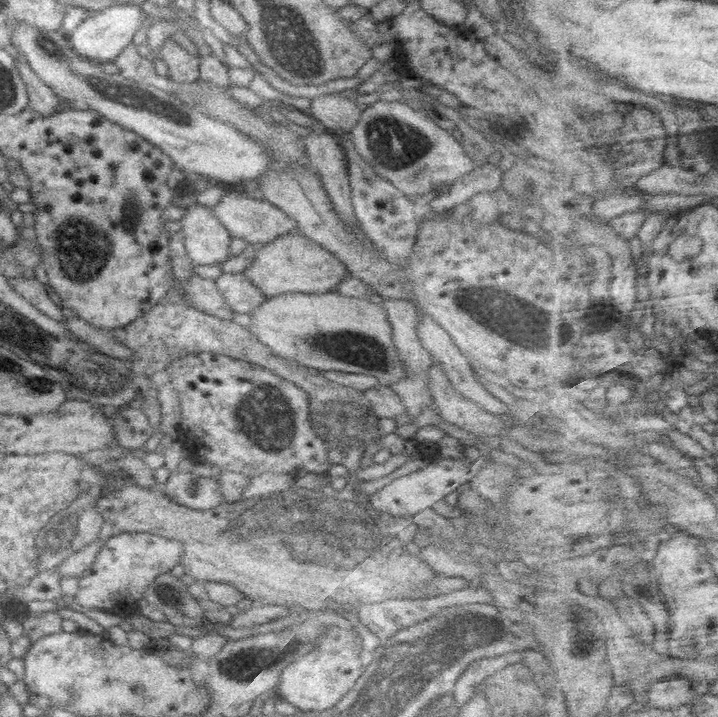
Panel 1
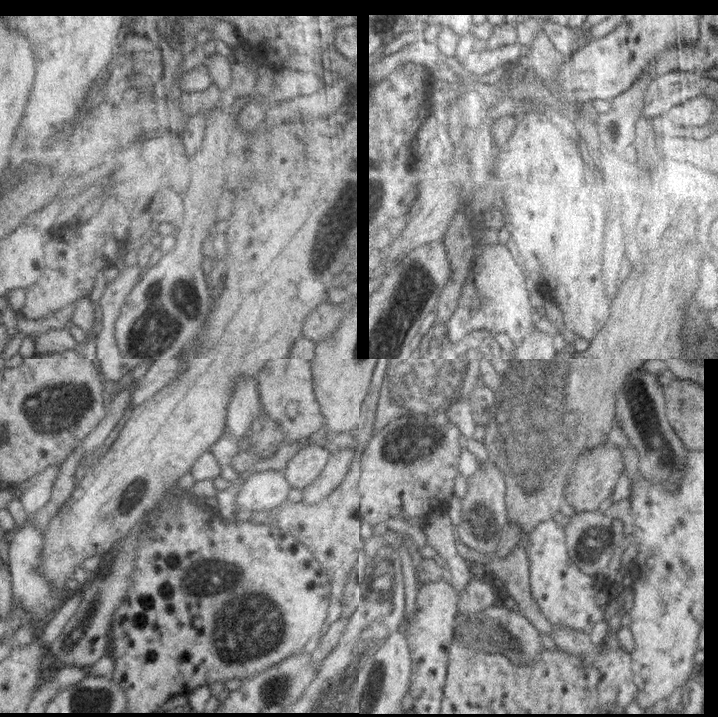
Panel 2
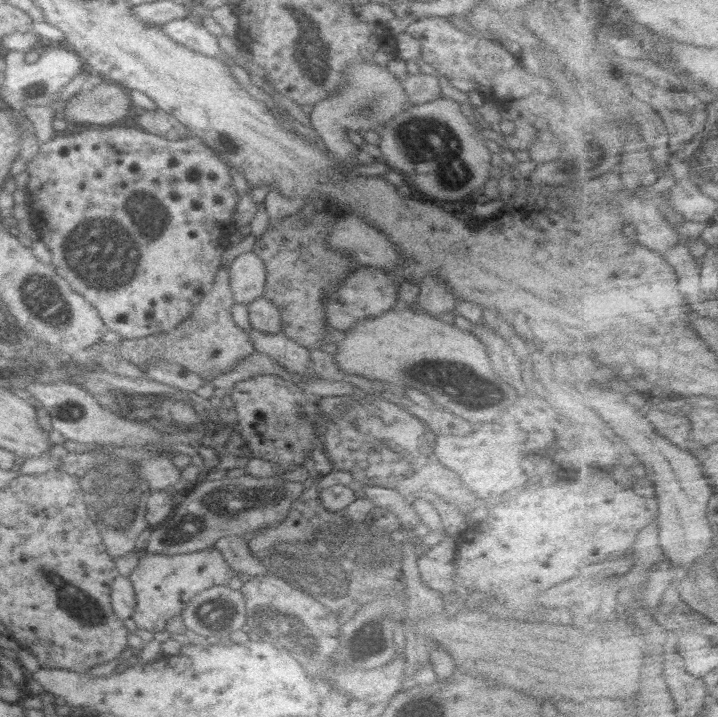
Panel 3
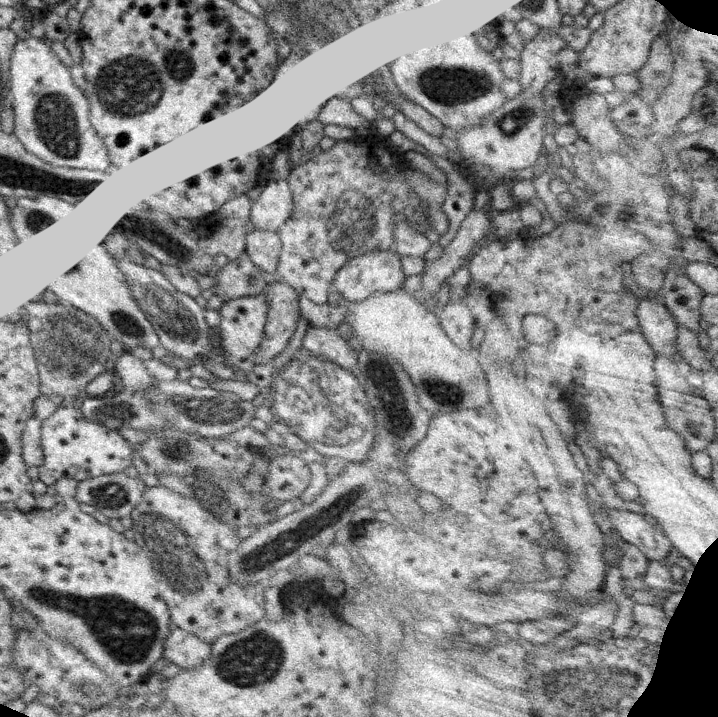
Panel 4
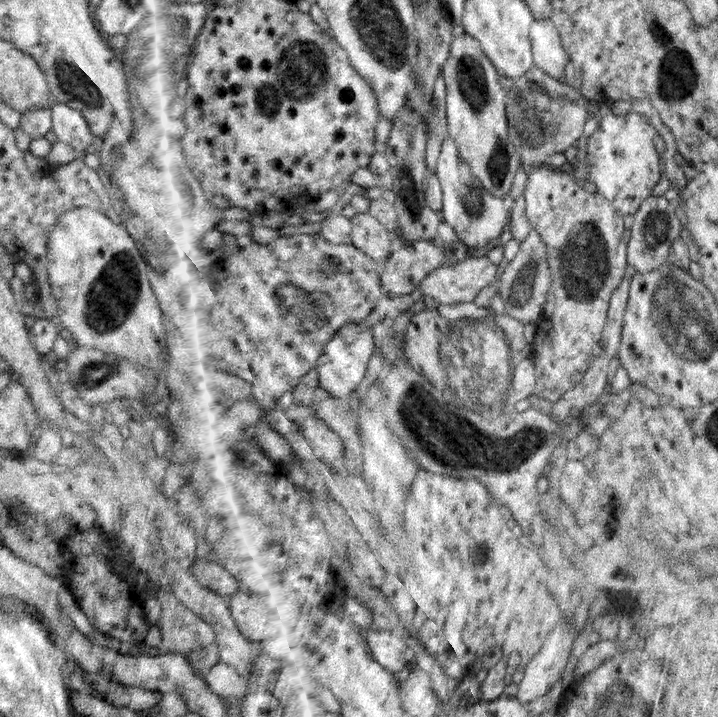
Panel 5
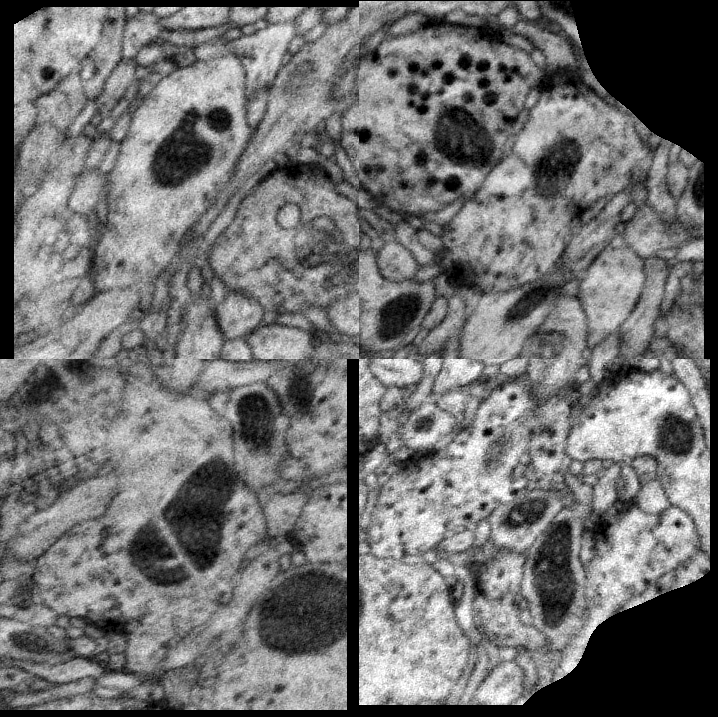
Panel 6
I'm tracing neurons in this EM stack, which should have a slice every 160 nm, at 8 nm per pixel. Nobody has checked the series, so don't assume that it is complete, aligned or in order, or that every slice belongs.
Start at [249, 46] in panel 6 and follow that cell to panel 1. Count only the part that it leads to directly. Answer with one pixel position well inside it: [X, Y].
[107, 33]

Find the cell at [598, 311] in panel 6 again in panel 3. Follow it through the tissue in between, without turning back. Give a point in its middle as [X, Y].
[7, 422]

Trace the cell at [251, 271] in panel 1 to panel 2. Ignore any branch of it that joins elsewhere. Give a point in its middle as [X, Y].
[285, 390]

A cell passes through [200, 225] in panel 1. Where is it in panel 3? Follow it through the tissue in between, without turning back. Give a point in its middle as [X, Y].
[247, 275]

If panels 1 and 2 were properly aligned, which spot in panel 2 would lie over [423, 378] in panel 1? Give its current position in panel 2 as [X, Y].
[408, 306]

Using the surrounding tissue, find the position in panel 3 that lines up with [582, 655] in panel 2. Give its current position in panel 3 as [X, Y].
[100, 613]

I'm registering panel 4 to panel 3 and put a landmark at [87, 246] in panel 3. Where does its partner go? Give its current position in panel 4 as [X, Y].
[119, 81]

